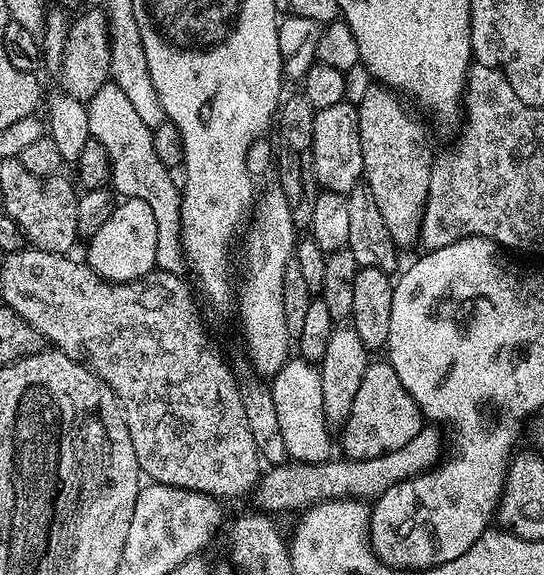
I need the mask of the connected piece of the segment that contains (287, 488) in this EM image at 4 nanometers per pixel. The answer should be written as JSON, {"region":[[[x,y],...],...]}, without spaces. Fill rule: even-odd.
{"region":[[[424,427],[417,431],[417,435],[413,435],[413,439],[409,439],[409,443],[405,443],[405,447],[397,447],[397,451],[389,451],[385,455],[369,459],[332,459],[321,463],[291,461],[287,465],[275,465],[267,474],[264,472],[254,486],[254,508],[268,515],[276,515],[275,513],[287,513],[290,509],[306,511],[321,501],[377,498],[389,491],[389,487],[421,475],[440,464],[444,454],[442,455],[443,433],[439,429],[442,428]]]}

